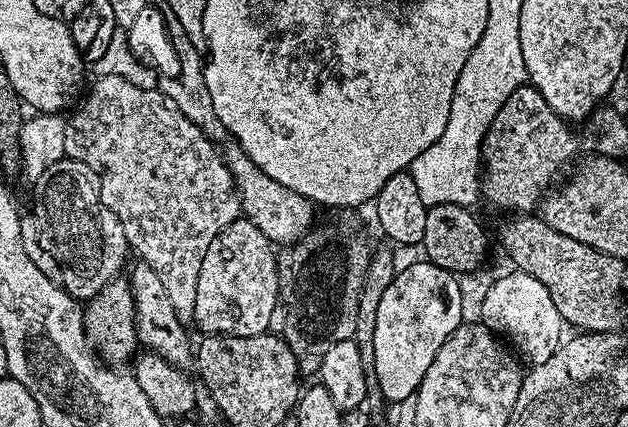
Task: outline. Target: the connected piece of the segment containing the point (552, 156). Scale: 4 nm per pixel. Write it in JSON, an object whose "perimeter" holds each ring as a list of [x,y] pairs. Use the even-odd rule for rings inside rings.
{"perimeter":[[[530,85],[518,87],[505,101],[505,105],[501,105],[497,117],[493,117],[483,139],[482,198],[488,199],[493,206],[500,207],[503,211],[511,211],[507,213],[534,212],[548,194],[552,184],[560,178],[558,175],[562,173],[563,166],[579,151],[579,139],[571,132],[571,127],[572,124],[568,120],[561,118],[553,109],[549,109],[545,97],[541,97],[541,93],[534,87]]]}

